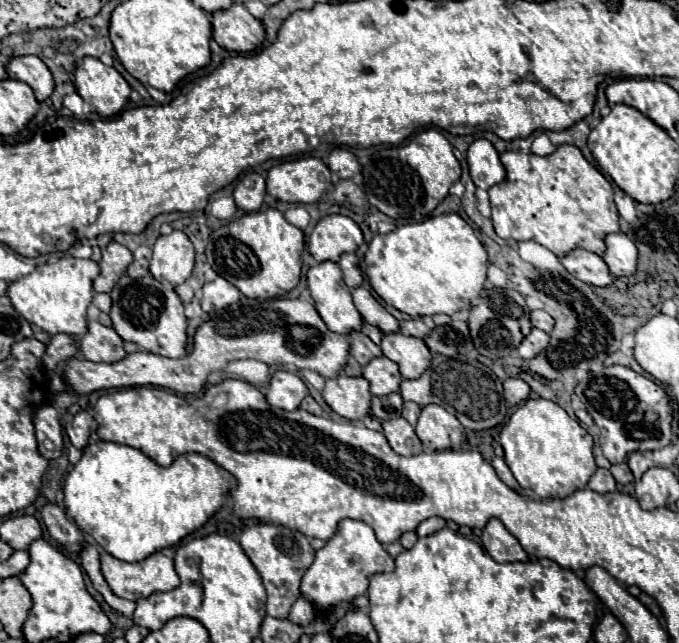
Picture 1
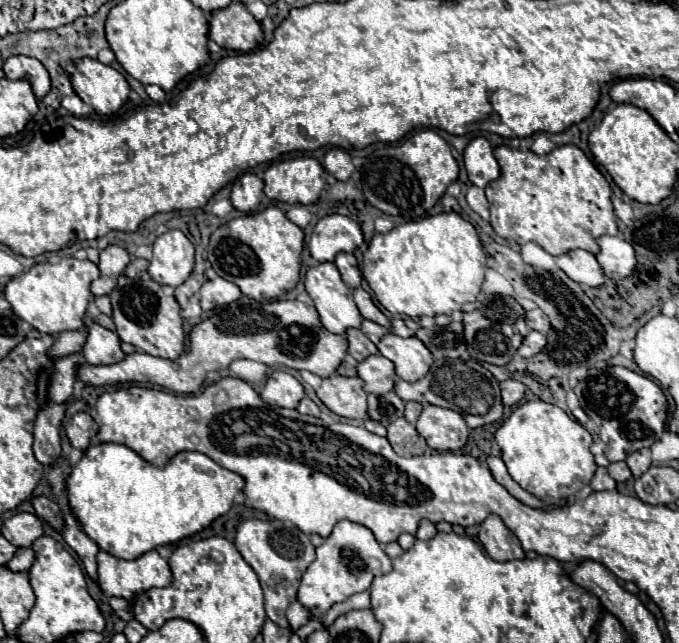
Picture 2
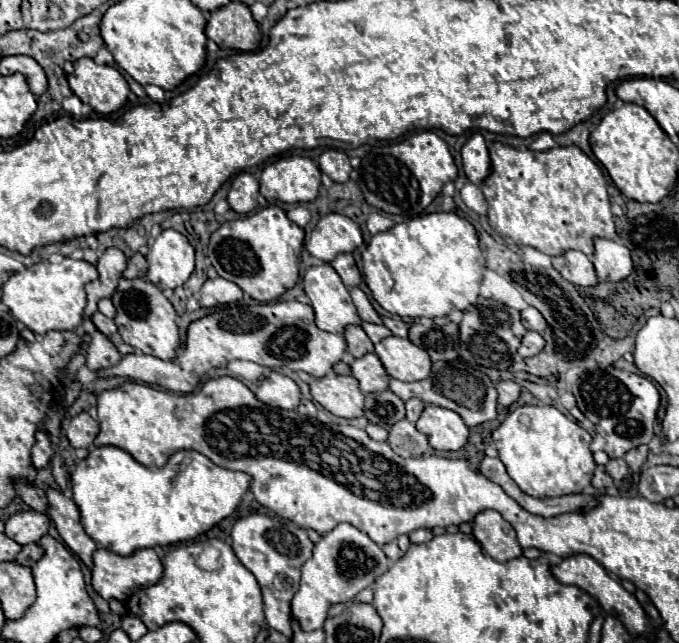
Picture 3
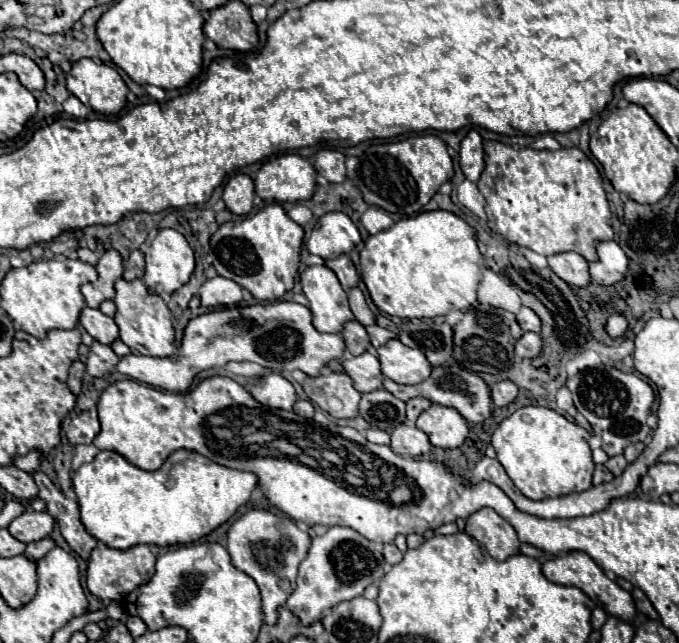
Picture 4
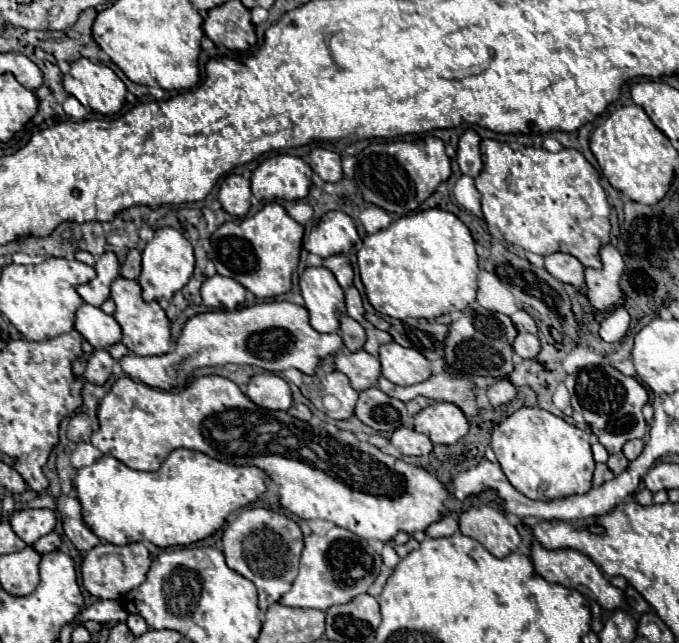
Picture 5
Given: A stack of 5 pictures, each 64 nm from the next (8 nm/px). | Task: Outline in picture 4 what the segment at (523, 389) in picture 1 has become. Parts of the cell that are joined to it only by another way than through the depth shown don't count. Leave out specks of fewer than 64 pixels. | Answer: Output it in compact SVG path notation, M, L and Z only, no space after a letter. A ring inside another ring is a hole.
M502 380L502 382L496 382L492 388L490 388L490 396L492 396L492 404L494 406L508 406L518 394L518 386L510 380Z

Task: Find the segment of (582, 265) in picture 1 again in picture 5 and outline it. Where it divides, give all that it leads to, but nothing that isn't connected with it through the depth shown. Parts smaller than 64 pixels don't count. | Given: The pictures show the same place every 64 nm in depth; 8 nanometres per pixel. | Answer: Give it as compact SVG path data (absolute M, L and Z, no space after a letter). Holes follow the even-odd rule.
M554 252L544 256L546 270L560 282L580 288L584 284L584 266L570 254Z

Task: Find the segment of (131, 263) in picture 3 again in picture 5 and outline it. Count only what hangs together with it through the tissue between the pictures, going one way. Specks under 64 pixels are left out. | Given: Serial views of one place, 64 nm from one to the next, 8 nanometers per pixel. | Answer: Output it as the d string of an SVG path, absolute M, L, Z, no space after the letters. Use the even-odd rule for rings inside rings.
M132 248L132 250L128 252L124 264L122 264L122 276L124 276L126 280L136 280L136 278L140 276L140 266L142 266L142 264L140 264L140 250Z

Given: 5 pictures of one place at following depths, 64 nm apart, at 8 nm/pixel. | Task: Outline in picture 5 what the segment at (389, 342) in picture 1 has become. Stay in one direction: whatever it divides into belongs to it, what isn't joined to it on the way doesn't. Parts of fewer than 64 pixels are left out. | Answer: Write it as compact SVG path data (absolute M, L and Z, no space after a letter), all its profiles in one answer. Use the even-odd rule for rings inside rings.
M394 342L380 346L380 364L382 376L398 386L412 386L430 378L428 360L420 352Z

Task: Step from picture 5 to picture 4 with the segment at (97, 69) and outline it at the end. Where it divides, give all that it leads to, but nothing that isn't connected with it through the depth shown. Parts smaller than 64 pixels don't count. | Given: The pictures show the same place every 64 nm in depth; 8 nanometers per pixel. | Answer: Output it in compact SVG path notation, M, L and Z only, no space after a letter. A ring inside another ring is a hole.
M90 58L72 63L70 73L66 75L66 88L100 114L118 114L126 104L128 94L128 86L114 68Z

